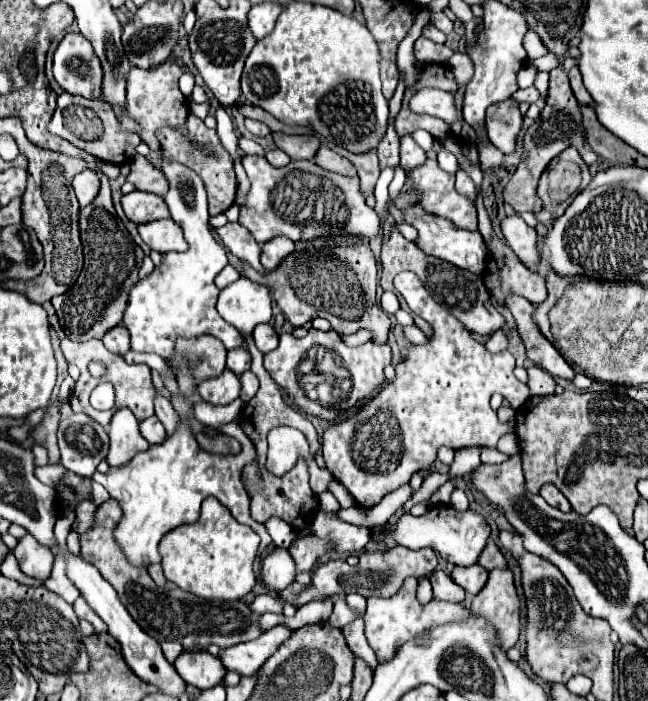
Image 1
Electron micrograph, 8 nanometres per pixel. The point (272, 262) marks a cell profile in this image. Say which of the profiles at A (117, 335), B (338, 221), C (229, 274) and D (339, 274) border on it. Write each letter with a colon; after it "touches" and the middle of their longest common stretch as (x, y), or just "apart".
A: apart
B: touches (279, 236)
C: apart
D: touches (281, 262)

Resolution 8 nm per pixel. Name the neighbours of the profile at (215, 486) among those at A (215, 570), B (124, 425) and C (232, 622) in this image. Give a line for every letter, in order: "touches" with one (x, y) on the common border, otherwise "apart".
A: touches (231, 516)
B: touches (131, 459)
C: touches (114, 540)

